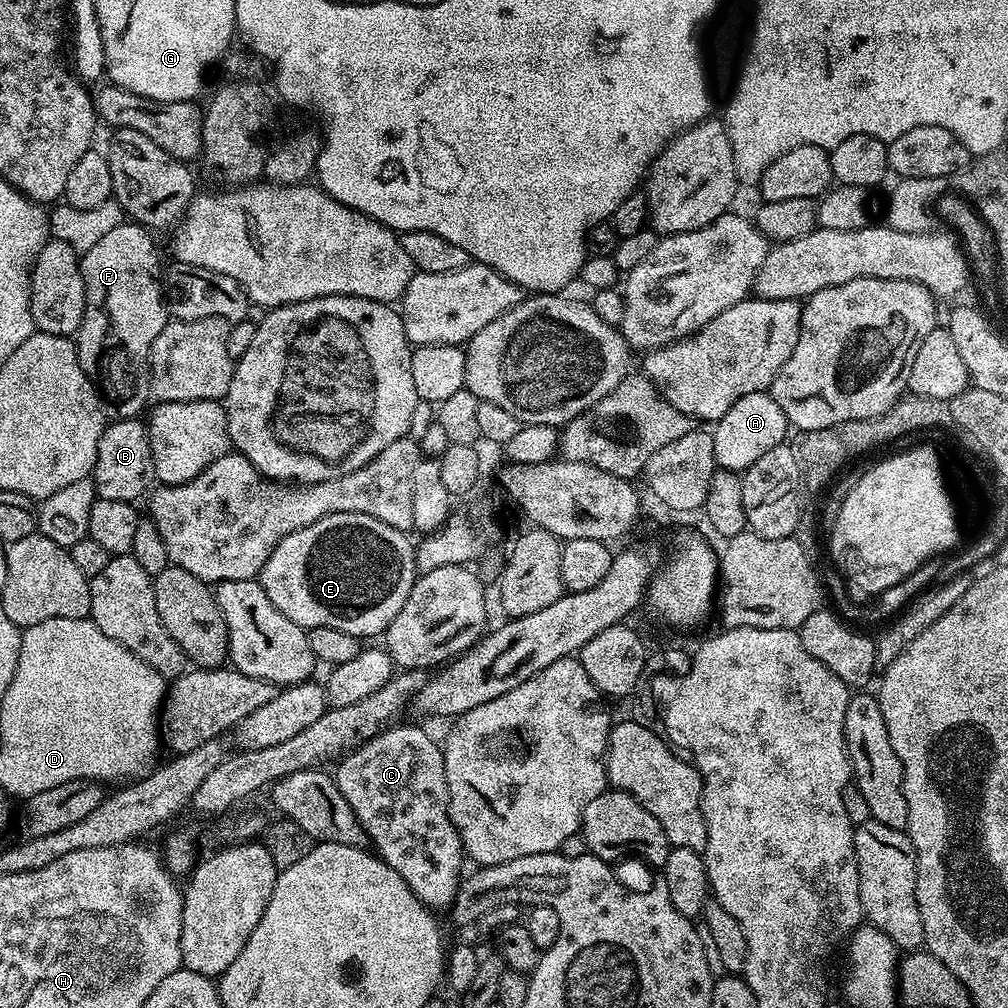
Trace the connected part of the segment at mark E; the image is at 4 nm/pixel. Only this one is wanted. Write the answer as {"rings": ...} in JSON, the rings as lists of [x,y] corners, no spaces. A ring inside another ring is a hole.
{"rings":[[[330,514],[282,538],[282,542],[274,546],[274,554],[270,554],[258,579],[270,602],[274,602],[274,606],[282,610],[282,614],[286,614],[290,622],[305,630],[330,626],[330,630],[346,630],[346,634],[361,638],[379,637],[388,631],[390,622],[394,622],[398,610],[402,610],[410,590],[416,585],[416,549],[413,541],[408,539],[409,533],[394,530],[394,526],[386,526],[386,522],[370,518],[370,514]]]}

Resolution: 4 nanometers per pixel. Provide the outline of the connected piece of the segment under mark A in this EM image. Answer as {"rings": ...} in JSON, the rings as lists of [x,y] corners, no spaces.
{"rings":[[[768,392],[746,394],[746,398],[738,398],[738,402],[734,402],[734,406],[730,406],[726,414],[722,414],[722,418],[715,421],[711,429],[714,458],[719,467],[743,474],[747,468],[754,466],[754,462],[758,462],[758,458],[762,458],[762,454],[785,443],[789,432],[790,425],[786,414],[782,414],[782,406],[774,402],[772,395]]]}

